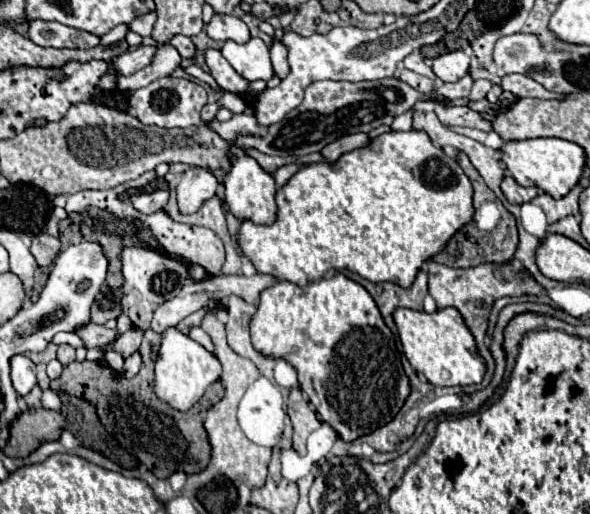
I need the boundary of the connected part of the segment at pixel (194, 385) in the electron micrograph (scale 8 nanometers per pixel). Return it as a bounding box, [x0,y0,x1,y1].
[154,327,222,411]

